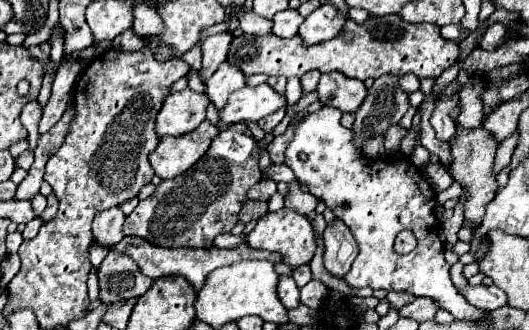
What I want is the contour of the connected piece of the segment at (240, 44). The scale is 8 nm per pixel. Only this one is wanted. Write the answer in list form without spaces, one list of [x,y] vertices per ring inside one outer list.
[[[369,16],[363,24],[353,22],[351,18],[345,22],[343,30],[321,44],[307,46],[299,36],[295,38],[277,38],[275,34],[265,34],[263,38],[253,38],[253,34],[243,34],[233,40],[229,48],[229,62],[239,66],[245,76],[251,74],[267,74],[267,76],[297,76],[301,78],[309,70],[325,72],[341,72],[349,78],[367,80],[379,78],[383,74],[417,74],[419,78],[437,78],[443,70],[453,66],[459,56],[459,46],[451,40],[439,36],[439,26],[435,24],[409,24],[399,16],[375,18]]]

